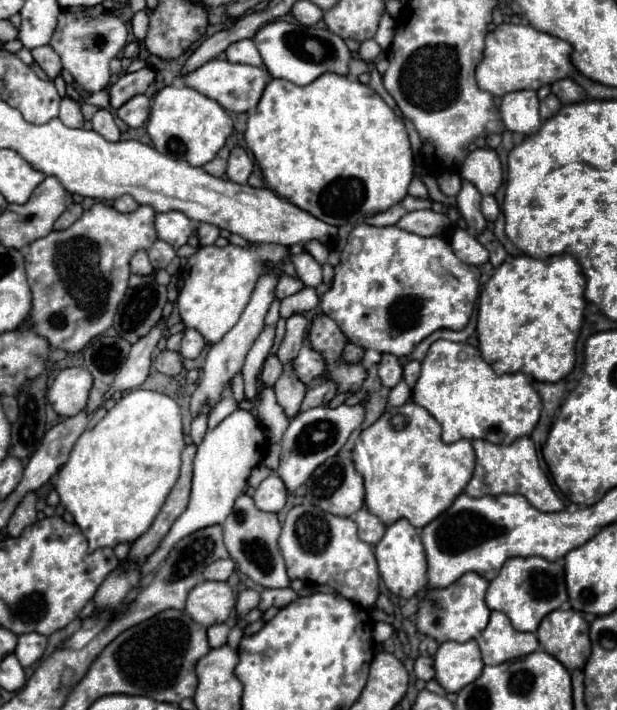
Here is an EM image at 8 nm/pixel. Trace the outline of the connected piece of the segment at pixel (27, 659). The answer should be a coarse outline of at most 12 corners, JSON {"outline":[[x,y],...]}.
{"outline":[[21,634],[13,654],[21,666],[43,658],[47,638]]}

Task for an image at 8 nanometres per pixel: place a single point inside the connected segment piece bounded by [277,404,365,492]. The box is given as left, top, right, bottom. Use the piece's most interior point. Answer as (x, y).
(313, 436)

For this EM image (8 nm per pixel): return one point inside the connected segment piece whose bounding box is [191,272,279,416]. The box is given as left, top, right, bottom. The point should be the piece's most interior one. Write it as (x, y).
(225, 359)

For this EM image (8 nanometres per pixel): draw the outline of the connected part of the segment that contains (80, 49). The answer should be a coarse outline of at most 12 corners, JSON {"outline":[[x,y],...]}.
{"outline":[[103,6],[61,10],[51,46],[87,92],[107,88],[125,22]]}

